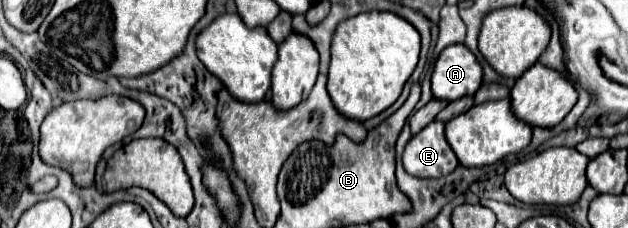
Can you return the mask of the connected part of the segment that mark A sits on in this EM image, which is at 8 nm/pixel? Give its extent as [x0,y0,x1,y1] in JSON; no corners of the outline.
[433,45,483,101]

